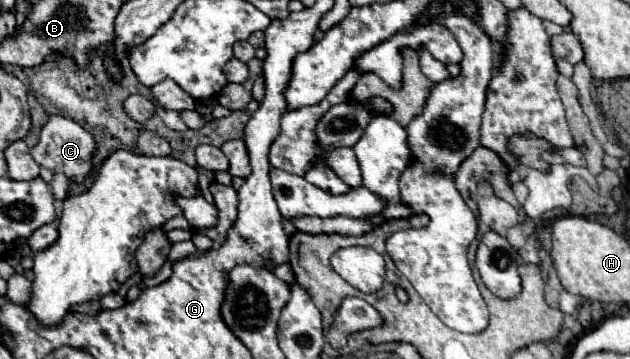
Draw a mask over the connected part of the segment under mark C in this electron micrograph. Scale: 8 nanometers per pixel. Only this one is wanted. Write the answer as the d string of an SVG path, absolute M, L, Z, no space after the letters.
M51 116L41 130L37 146L31 150L31 156L39 166L49 168L53 174L63 172L69 178L69 182L75 184L83 184L89 178L95 154L97 154L97 142L93 134L65 116Z

